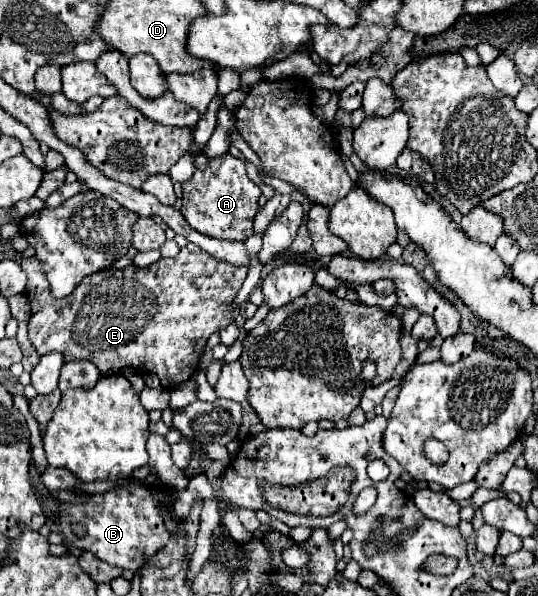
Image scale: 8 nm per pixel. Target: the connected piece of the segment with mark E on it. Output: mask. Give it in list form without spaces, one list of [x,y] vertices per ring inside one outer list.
[[[186,247],[180,249],[176,257],[162,257],[160,261],[138,269],[128,265],[120,271],[98,271],[82,279],[82,283],[66,297],[56,299],[50,291],[50,283],[42,271],[42,263],[36,257],[24,257],[18,253],[22,269],[28,273],[26,295],[30,301],[30,321],[28,337],[36,347],[38,355],[58,351],[66,361],[92,361],[100,371],[112,371],[120,367],[132,367],[140,371],[152,371],[158,375],[164,389],[174,389],[176,385],[188,381],[200,365],[200,355],[206,347],[208,337],[234,321],[234,315],[222,301],[232,301],[242,287],[248,269],[234,267],[230,263],[218,263],[210,259],[206,251],[190,253]]]

